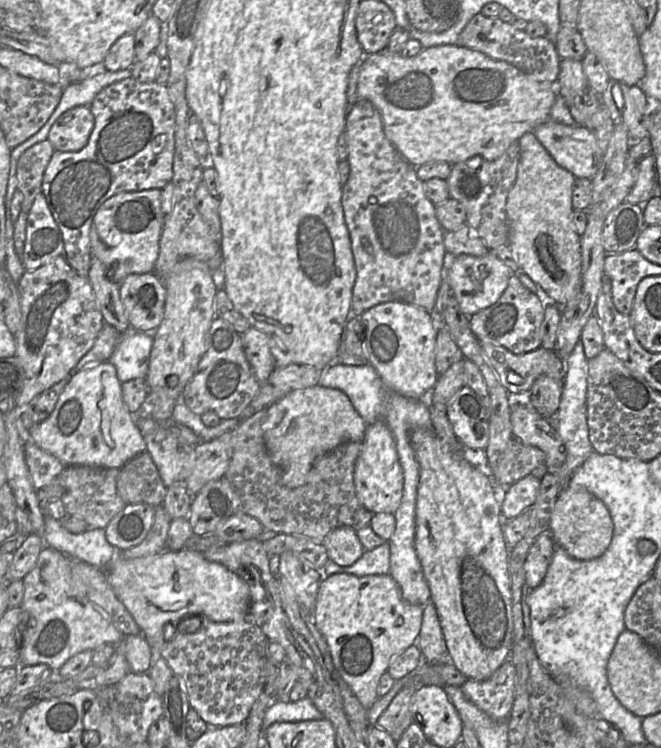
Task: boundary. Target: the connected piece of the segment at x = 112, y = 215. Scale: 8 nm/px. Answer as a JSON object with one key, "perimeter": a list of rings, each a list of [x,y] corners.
{"perimeter":[[[160,189],[120,192],[107,199],[96,211],[90,229],[91,258],[98,258],[106,269],[111,264],[116,264],[115,273],[111,278],[113,282],[120,285],[130,274],[153,272],[159,255],[159,241],[165,219],[161,209],[161,195]]]}

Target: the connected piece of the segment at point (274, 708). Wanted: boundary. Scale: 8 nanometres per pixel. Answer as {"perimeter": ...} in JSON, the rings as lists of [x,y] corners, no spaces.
{"perimeter":[[[308,697],[295,702],[275,700],[266,711],[263,722],[263,732],[264,729],[275,722],[297,722],[320,720],[322,718],[324,718],[323,714]]]}

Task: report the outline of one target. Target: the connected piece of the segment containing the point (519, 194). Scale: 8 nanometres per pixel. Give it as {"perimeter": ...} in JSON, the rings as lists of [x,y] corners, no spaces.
{"perimeter":[[[525,133],[519,146],[517,177],[506,202],[507,245],[521,271],[543,291],[545,299],[563,308],[582,286],[581,236],[572,220],[575,177],[554,161],[534,133]]]}

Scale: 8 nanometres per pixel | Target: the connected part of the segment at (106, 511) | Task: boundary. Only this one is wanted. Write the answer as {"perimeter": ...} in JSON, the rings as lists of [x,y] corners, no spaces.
{"perimeter":[[[88,465],[66,466],[58,477],[64,486],[61,500],[67,514],[83,519],[88,524],[89,529],[105,529],[108,523],[127,505],[117,490],[119,473],[119,468]]]}

